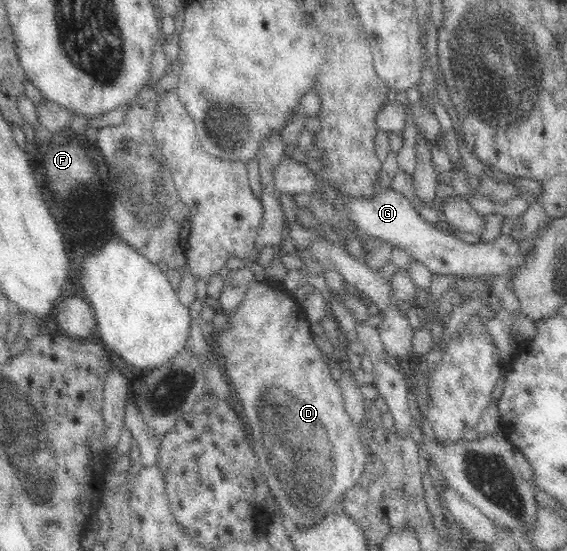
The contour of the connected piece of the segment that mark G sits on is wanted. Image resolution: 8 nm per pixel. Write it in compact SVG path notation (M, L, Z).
M382 189L373 198L367 200L348 200L342 202L343 211L350 216L360 233L374 239L380 239L406 250L411 257L423 263L436 275L486 276L503 278L507 274L514 277L525 266L525 255L520 251L519 243L508 235L500 234L495 241L481 242L478 245L467 244L458 238L445 234L442 230L422 219L411 201L394 189Z

